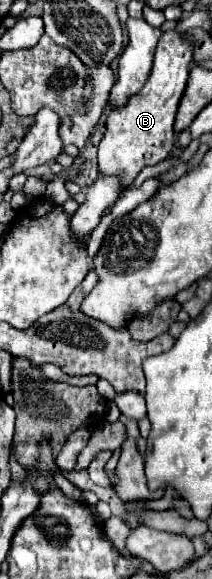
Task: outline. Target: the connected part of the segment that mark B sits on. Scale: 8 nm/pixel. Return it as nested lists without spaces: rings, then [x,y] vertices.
[[[165,31],[159,39],[155,61],[151,75],[143,89],[129,99],[123,109],[113,109],[107,117],[107,133],[99,143],[99,173],[105,177],[123,177],[123,191],[129,189],[139,175],[139,171],[147,165],[157,165],[165,161],[173,149],[175,131],[173,121],[185,91],[189,71],[193,65],[193,47],[183,41],[181,33]]]

